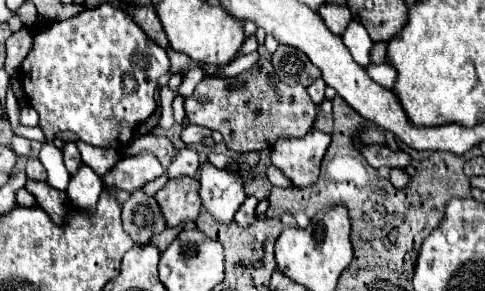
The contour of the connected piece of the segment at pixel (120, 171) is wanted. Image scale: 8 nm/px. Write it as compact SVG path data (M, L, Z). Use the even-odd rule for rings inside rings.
M138 154L138 156L124 156L120 158L102 178L106 188L120 188L134 192L142 188L146 182L156 180L162 176L162 166L154 154Z

